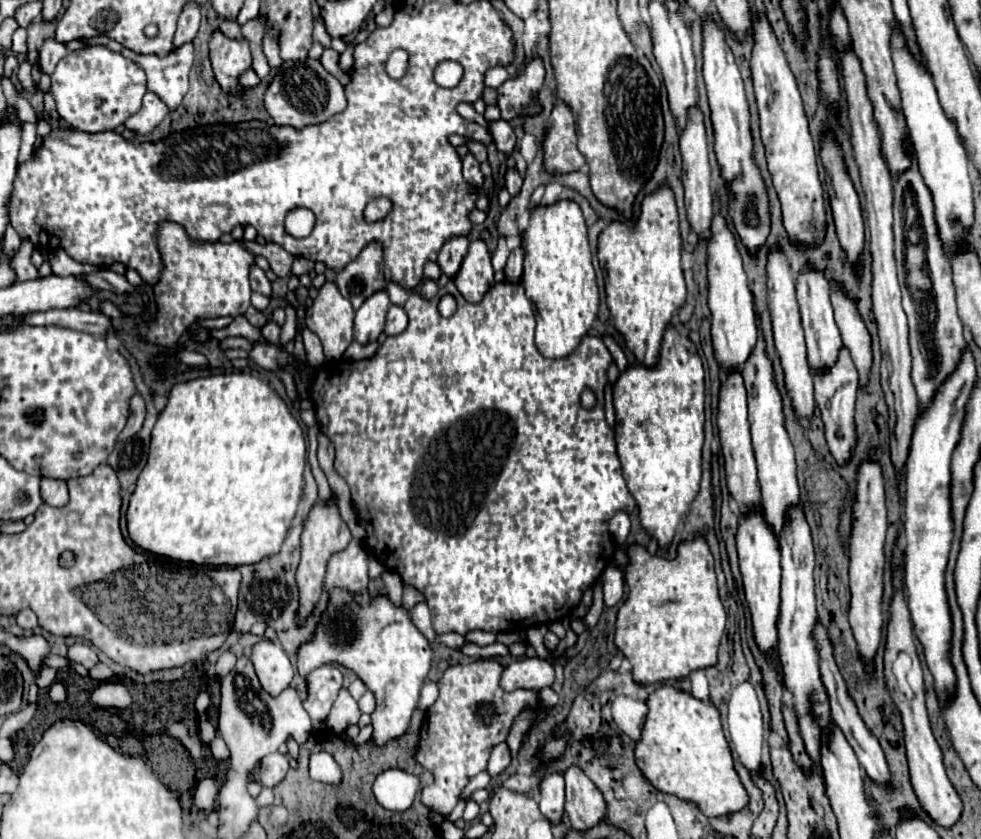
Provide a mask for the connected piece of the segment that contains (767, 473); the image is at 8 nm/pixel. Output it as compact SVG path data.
M761 336L757 340L757 346L755 346L751 358L743 366L741 376L745 380L745 388L747 388L747 396L749 396L749 424L751 424L753 450L755 450L755 458L757 458L765 520L769 520L769 524L773 524L773 532L777 532L777 536L779 536L781 528L785 528L785 508L789 508L789 504L801 504L801 502L799 502L799 486L797 486L797 478L795 478L793 446L791 446L791 440L783 426L783 404L781 404L781 396L777 392L777 386L773 382L773 366L765 354L765 342Z

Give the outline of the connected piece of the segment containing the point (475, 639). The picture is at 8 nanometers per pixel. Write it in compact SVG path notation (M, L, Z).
M473 630L473 632L465 634L465 640L473 642L477 646L489 646L489 644L495 642L495 634L489 634L489 632L483 632L483 630Z

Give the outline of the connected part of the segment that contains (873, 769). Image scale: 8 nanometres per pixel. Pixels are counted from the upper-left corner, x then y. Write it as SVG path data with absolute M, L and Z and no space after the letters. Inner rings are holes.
M817 622L815 626L815 640L817 640L817 646L819 646L819 656L821 656L821 676L823 676L823 684L827 688L827 694L829 694L829 700L831 700L831 714L833 714L833 720L835 724L843 730L847 742L853 746L857 758L859 758L859 764L861 768L867 772L867 776L877 784L877 786L885 786L889 788L891 786L891 772L889 772L889 766L887 766L887 760L885 760L885 754L879 746L879 742L873 738L873 734L867 730L865 722L861 720L861 716L857 714L857 706L855 702L849 698L847 694L847 688L845 688L845 682L839 674L839 668L835 666L835 660L833 660L833 648L831 648L831 642L827 638L827 632L825 628Z

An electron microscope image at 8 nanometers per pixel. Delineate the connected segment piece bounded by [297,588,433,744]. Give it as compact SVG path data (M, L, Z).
M333 588L333 592L329 592L327 608L315 626L313 638L297 648L297 670L303 678L321 664L341 664L351 668L363 680L363 684L367 686L367 690L373 692L377 702L371 714L373 740L377 744L385 744L387 740L405 734L411 714L417 708L421 686L429 674L431 660L433 660L433 648L427 642L427 638L417 630L417 626L411 620L411 612L405 606L395 606L387 594L377 594L367 602L367 606L361 606L355 600L355 596L343 588Z

